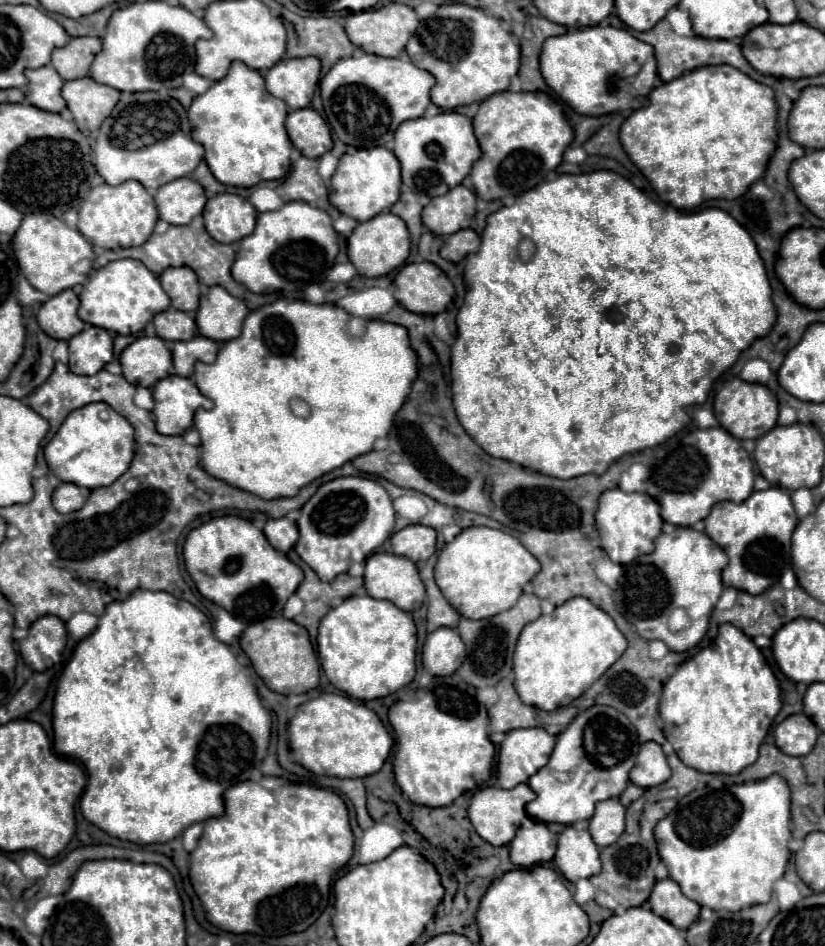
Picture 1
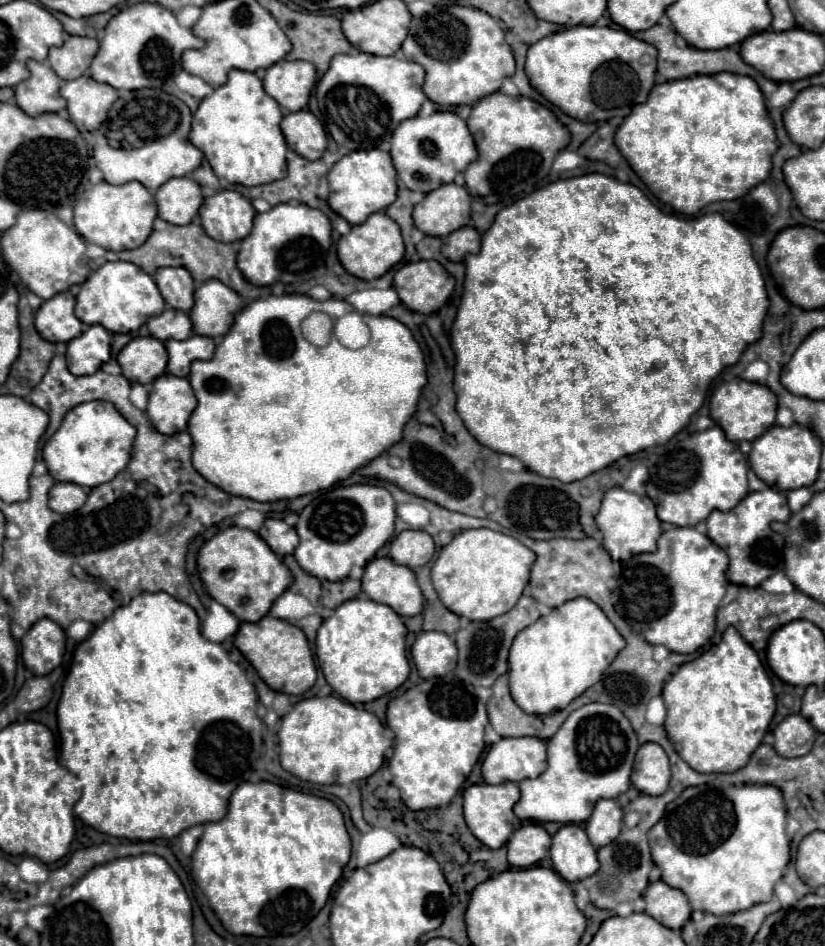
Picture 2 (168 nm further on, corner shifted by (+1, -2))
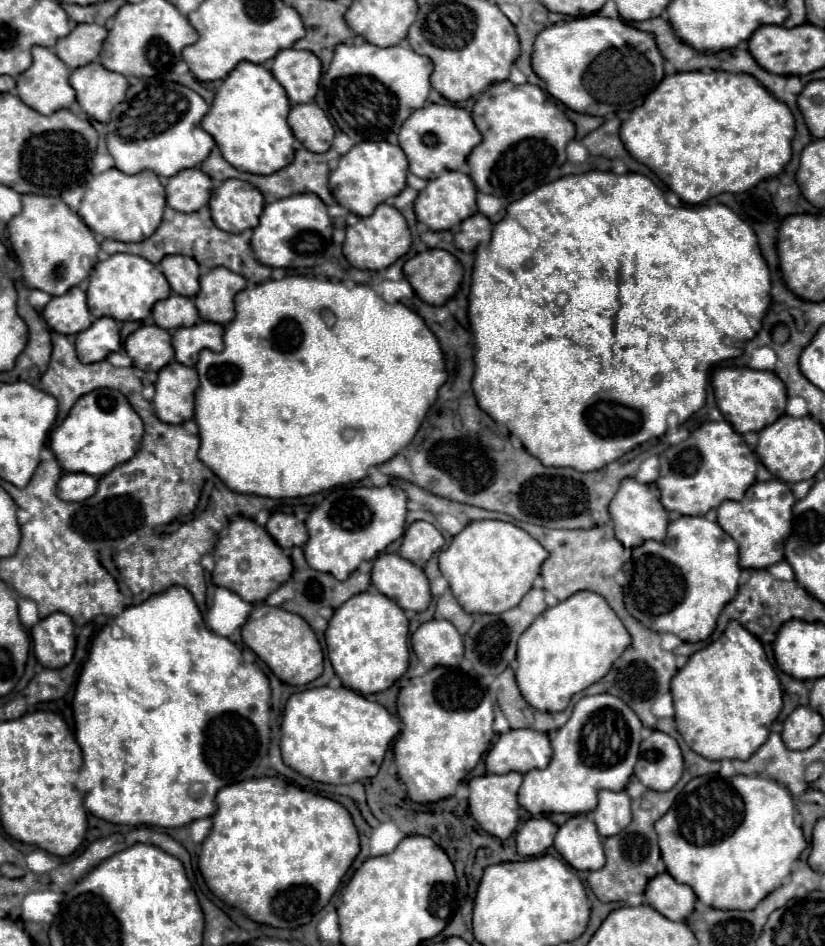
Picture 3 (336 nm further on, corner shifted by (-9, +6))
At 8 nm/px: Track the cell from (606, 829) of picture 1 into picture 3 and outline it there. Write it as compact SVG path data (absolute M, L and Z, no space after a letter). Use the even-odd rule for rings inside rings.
M600 791L598 807L592 811L592 819L602 837L618 835L630 823L630 797L626 791Z

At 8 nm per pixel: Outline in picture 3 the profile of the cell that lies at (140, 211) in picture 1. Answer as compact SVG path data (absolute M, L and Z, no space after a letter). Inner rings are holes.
M108 169L100 175L94 175L86 183L78 215L94 233L106 239L128 243L128 241L144 241L158 229L164 205L166 195L156 173L140 171L136 175L126 175L118 169Z

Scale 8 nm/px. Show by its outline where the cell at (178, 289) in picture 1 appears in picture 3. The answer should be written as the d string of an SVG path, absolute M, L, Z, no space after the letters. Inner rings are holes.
M166 255L160 261L160 269L168 279L174 293L184 297L194 297L200 289L200 267L192 257L184 255Z

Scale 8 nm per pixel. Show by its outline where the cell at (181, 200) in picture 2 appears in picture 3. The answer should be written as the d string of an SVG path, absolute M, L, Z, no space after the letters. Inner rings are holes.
M182 169L168 179L166 203L182 213L192 213L204 207L212 193L212 179L200 169Z

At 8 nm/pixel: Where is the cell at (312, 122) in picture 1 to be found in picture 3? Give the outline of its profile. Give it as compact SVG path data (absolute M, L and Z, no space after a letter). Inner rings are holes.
M314 103L292 105L288 113L288 125L294 137L314 153L324 153L330 149L334 139L334 127L328 121L326 113Z

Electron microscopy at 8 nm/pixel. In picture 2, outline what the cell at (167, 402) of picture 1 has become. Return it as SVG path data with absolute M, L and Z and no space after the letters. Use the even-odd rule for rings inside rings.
M164 373L150 385L146 413L160 433L178 435L180 431L184 431L194 409L196 397L190 389L188 379Z

